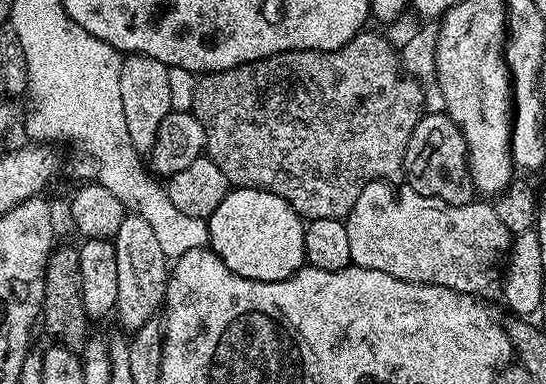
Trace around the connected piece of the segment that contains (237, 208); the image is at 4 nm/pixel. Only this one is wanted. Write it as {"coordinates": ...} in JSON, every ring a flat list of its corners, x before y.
{"coordinates":[[235,187,210,215,209,248,236,274,249,280,286,280,306,264,306,224,284,198,259,188]]}

